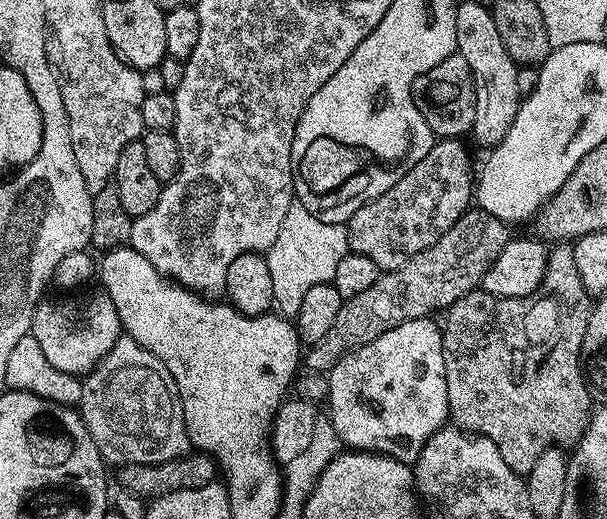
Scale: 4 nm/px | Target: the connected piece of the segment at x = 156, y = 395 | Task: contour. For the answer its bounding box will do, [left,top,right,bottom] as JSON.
[76,335,192,464]

